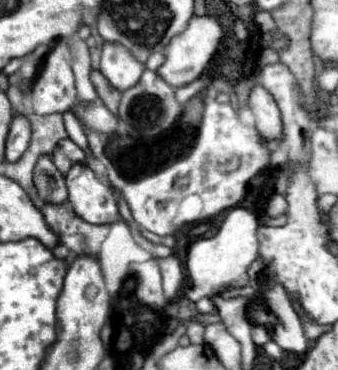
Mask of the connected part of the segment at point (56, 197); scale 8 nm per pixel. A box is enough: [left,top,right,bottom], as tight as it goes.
[34,156,68,204]

